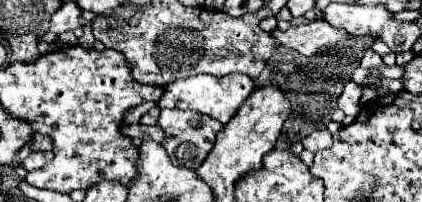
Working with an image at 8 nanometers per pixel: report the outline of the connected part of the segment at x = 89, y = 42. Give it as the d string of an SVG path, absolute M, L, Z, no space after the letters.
M80 17L80 22L83 28L83 36L78 39L78 44L85 49L91 50L95 46L95 38L93 38L91 23Z

